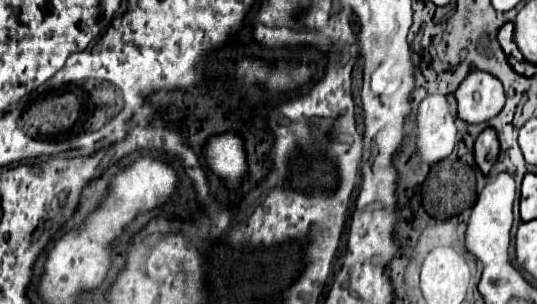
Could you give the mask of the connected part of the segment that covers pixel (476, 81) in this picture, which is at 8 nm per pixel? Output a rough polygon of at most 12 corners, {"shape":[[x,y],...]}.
{"shape":[[473,71],[457,89],[459,117],[485,123],[505,105],[499,79]]}

